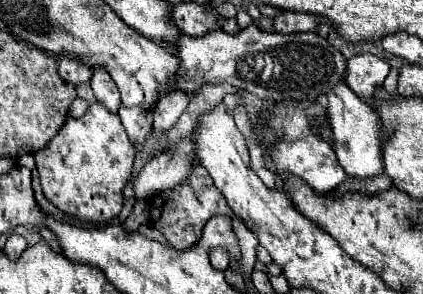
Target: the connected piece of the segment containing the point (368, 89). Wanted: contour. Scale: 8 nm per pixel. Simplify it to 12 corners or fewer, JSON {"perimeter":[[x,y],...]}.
{"perimeter":[[375,55],[347,61],[345,83],[371,99],[389,73],[389,63]]}

